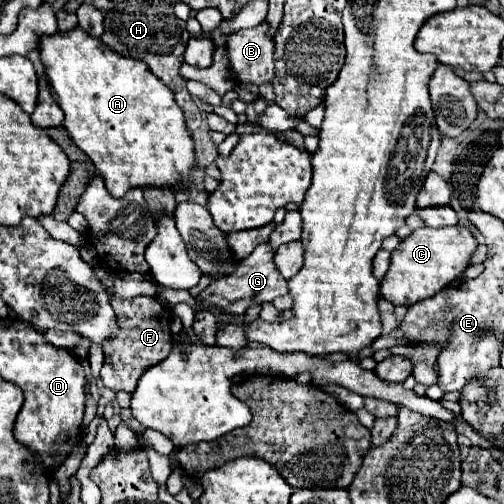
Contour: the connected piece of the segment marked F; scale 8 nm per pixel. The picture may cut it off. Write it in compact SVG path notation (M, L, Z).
M112 296L112 306L116 308L116 314L120 318L122 332L104 346L104 366L102 366L100 378L104 386L110 390L134 392L138 378L144 374L144 370L158 364L170 354L172 310L168 306L162 306L158 298L148 298L148 296L138 296L130 302Z

